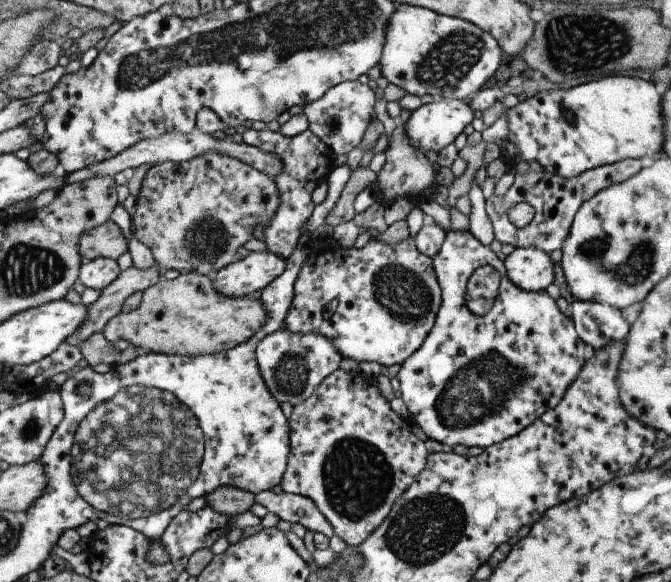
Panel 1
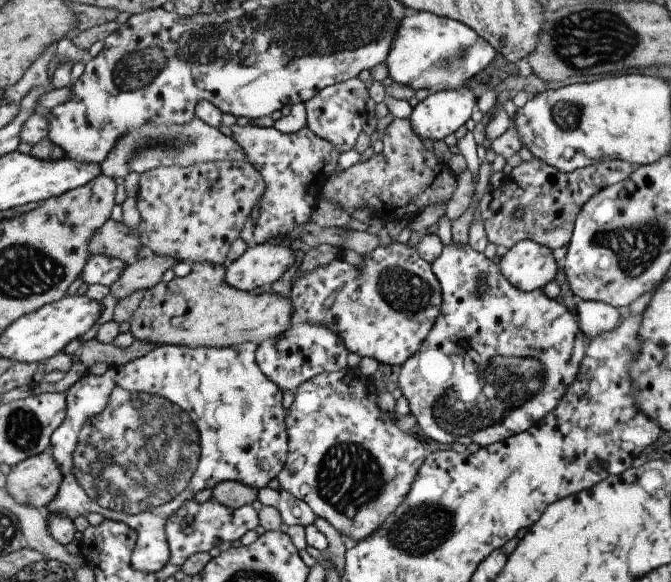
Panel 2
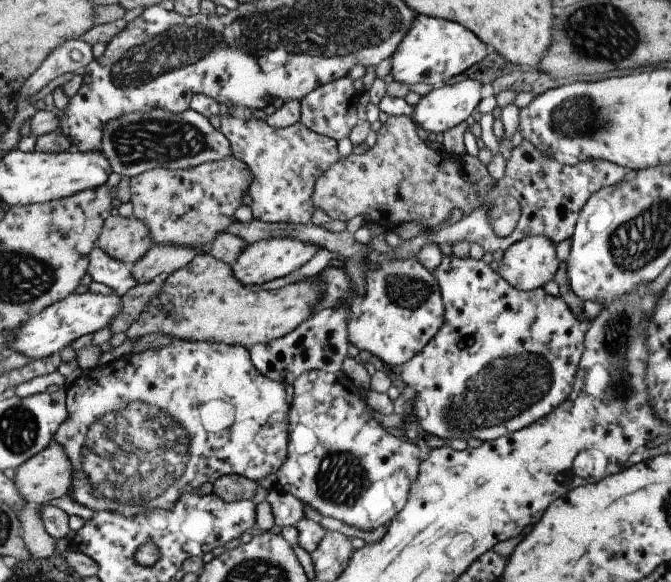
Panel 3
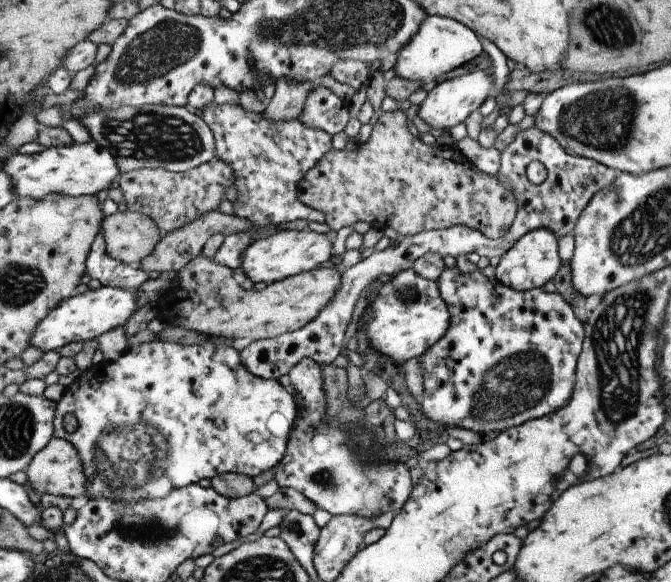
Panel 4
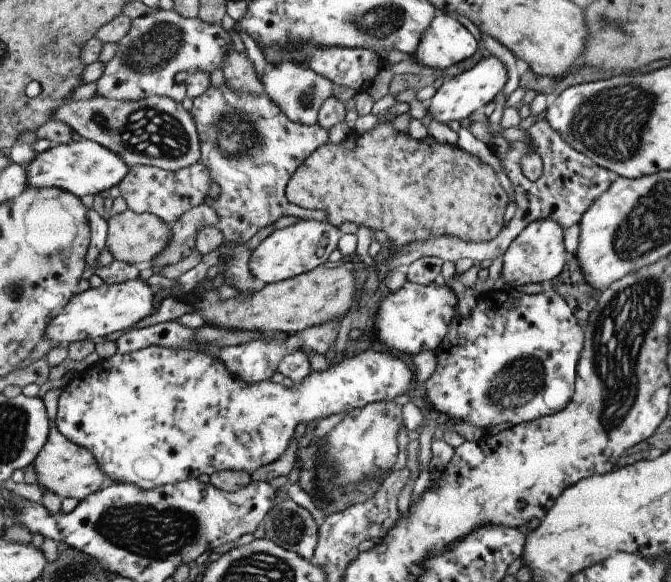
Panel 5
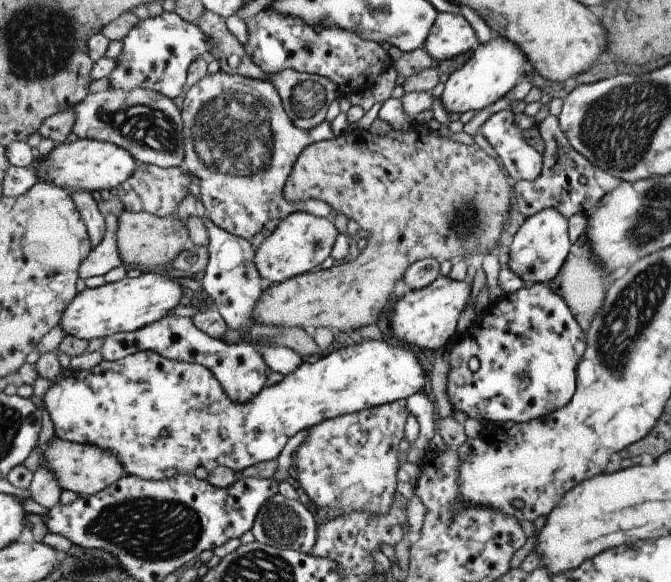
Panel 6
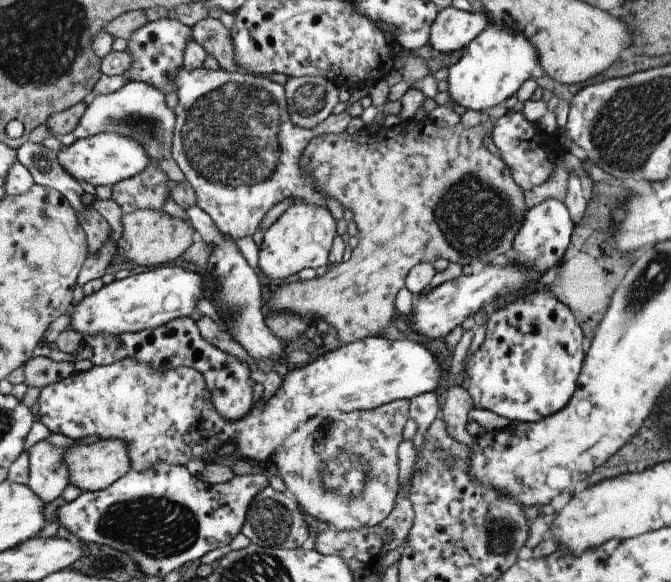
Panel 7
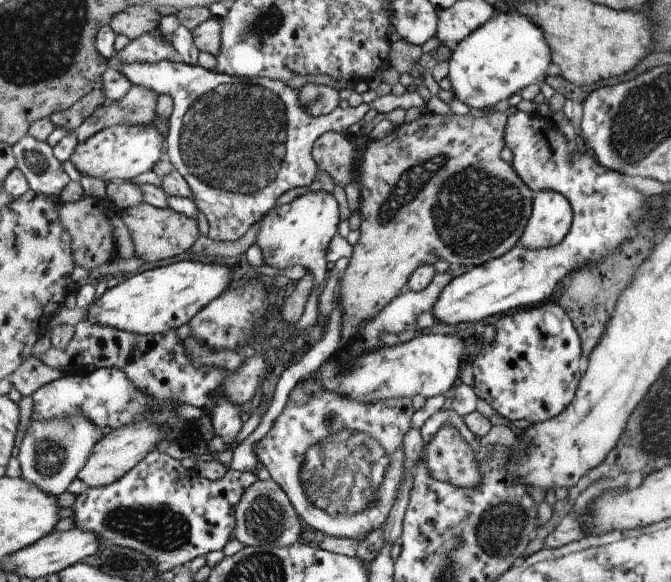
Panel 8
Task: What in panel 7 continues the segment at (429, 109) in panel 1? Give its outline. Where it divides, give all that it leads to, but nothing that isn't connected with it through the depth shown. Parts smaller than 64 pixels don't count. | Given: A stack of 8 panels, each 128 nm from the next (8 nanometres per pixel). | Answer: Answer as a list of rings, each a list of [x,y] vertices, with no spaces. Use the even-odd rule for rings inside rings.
[[[489,24],[466,48],[462,57],[449,68],[448,92],[451,98],[468,110],[486,111],[516,95],[538,66],[538,52],[522,32]]]

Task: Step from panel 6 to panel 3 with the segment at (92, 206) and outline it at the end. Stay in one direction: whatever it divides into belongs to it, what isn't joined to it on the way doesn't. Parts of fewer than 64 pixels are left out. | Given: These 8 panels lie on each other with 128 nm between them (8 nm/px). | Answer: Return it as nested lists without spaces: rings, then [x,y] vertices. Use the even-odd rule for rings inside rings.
[[[96,246],[89,255],[87,274],[92,277],[92,281],[108,286],[122,297],[137,284],[132,275],[133,267],[134,263],[121,263]]]

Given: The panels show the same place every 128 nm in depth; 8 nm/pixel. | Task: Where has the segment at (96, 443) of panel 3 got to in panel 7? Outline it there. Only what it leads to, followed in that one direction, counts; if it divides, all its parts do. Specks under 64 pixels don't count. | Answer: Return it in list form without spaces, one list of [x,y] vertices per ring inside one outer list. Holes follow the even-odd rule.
[[[367,337],[362,340],[354,341],[353,343],[348,343],[346,346],[338,347],[335,350],[328,351],[325,354],[318,357],[317,360],[310,363],[304,363],[302,365],[296,365],[292,367],[286,367],[282,369],[282,384],[280,388],[275,392],[275,394],[267,401],[258,400],[247,414],[244,414],[238,420],[226,420],[224,416],[220,416],[212,402],[210,402],[210,392],[206,390],[206,380],[202,376],[201,372],[198,372],[195,368],[180,366],[178,368],[172,368],[172,370],[166,370],[166,372],[158,372],[154,370],[150,364],[140,364],[138,360],[134,358],[124,358],[118,362],[111,363],[110,365],[94,365],[92,368],[86,371],[74,372],[72,375],[68,376],[60,382],[45,386],[41,389],[40,394],[38,394],[38,407],[40,406],[39,414],[40,420],[46,428],[51,433],[64,434],[72,440],[86,438],[88,436],[97,436],[102,440],[122,440],[126,444],[128,449],[128,458],[131,460],[131,469],[136,470],[136,472],[146,472],[148,468],[152,468],[154,464],[158,462],[166,462],[166,464],[175,464],[176,466],[185,466],[191,460],[191,458],[200,458],[205,461],[205,464],[214,464],[218,462],[220,465],[224,465],[232,468],[235,465],[237,460],[252,460],[252,462],[263,463],[271,458],[274,454],[274,451],[280,444],[284,444],[286,438],[290,438],[290,434],[296,430],[296,426],[300,422],[306,422],[310,418],[314,418],[318,412],[327,412],[331,411],[340,411],[343,413],[351,413],[352,411],[359,410],[372,410],[382,405],[394,402],[395,400],[410,400],[414,396],[420,394],[426,394],[434,392],[438,388],[438,382],[442,381],[442,368],[440,368],[440,362],[438,358],[432,354],[432,351],[428,350],[426,346],[414,342],[414,340],[389,340],[384,337]]]

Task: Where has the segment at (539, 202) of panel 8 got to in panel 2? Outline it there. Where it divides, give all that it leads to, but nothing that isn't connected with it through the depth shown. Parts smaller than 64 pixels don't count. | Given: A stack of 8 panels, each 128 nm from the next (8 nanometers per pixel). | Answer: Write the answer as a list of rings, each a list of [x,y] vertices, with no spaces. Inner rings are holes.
[[[524,240],[504,254],[499,268],[512,286],[533,292],[543,290],[546,284],[552,282],[560,265],[555,260],[552,249],[532,240]]]

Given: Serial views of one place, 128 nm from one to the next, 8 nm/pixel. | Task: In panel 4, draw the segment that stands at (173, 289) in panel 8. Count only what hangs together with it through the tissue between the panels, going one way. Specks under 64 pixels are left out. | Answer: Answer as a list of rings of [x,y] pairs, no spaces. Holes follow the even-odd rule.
[[[101,286],[98,290],[88,289],[84,293],[74,294],[58,304],[44,320],[40,320],[35,332],[30,338],[30,347],[38,348],[40,352],[52,352],[72,342],[84,342],[96,339],[108,330],[125,326],[127,320],[138,310],[136,293]]]

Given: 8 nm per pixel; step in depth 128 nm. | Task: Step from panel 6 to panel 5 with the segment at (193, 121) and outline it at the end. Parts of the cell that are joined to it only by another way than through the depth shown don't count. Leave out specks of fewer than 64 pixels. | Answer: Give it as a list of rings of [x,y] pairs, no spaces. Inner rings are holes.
[[[226,83],[218,88],[210,85],[202,96],[194,98],[189,113],[194,118],[198,138],[200,138],[202,156],[199,162],[208,168],[212,180],[220,186],[220,194],[214,199],[212,206],[218,214],[217,227],[223,234],[224,243],[246,244],[260,228],[274,224],[283,216],[296,216],[303,221],[327,221],[327,214],[323,210],[303,209],[288,202],[286,185],[290,177],[294,176],[294,172],[300,168],[300,164],[312,152],[329,143],[329,130],[324,130],[318,123],[312,126],[294,123],[281,112],[267,94],[262,94],[260,98],[248,92],[238,94],[232,92]]]

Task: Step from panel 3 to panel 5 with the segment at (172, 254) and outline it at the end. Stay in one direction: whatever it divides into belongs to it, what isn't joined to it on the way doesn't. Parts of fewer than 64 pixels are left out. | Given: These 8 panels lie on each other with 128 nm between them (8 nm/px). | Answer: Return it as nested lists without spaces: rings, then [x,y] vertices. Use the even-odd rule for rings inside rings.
[[[206,203],[196,206],[180,216],[180,220],[171,225],[172,238],[170,238],[170,242],[152,260],[155,272],[160,272],[165,266],[176,264],[183,258],[188,258],[194,252],[198,231],[206,226],[216,227],[217,224],[216,210]]]

